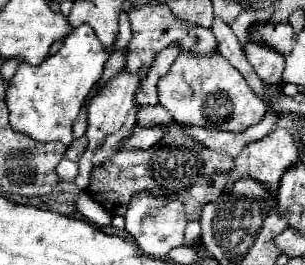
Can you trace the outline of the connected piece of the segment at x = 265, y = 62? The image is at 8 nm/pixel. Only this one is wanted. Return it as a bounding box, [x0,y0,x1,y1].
[244,41,284,85]

